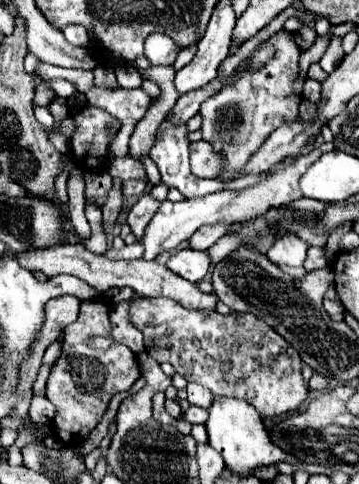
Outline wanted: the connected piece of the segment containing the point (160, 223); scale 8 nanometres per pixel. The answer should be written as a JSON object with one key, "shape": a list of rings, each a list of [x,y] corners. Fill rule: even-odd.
{"shape":[[[313,149],[309,155],[301,155],[297,157],[297,161],[287,167],[277,171],[271,179],[243,189],[243,191],[217,191],[211,195],[205,195],[201,199],[191,199],[191,201],[181,201],[181,203],[171,203],[165,201],[161,203],[159,211],[155,213],[155,217],[151,219],[151,225],[145,227],[145,233],[141,237],[141,245],[143,245],[143,259],[145,261],[153,261],[157,255],[161,255],[163,251],[175,249],[181,241],[189,239],[201,225],[213,225],[215,221],[233,221],[239,223],[247,217],[255,217],[255,213],[263,213],[263,209],[267,209],[267,205],[283,205],[283,203],[291,203],[295,199],[301,197],[299,193],[299,177],[305,173],[305,169],[315,163],[321,157],[319,149]]]}

